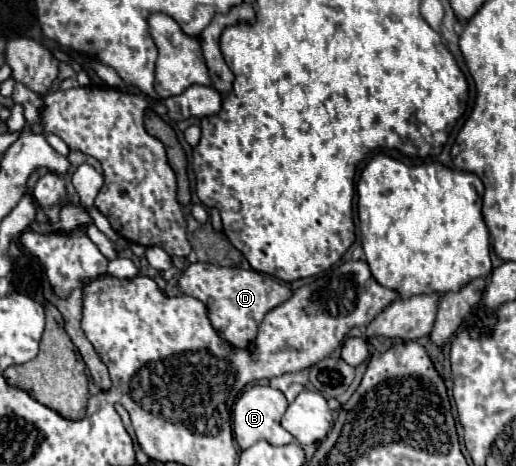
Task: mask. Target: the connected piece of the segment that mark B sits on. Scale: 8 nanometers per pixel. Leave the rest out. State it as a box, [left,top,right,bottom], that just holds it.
[234,384,294,450]

